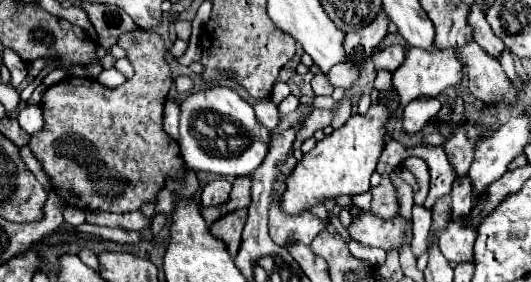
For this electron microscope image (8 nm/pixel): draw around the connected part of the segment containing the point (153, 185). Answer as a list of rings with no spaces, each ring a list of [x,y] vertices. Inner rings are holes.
[[[134,29],[122,33],[116,45],[126,50],[126,57],[134,67],[134,77],[116,89],[108,89],[96,79],[88,77],[66,77],[60,83],[48,87],[42,95],[44,131],[32,135],[28,143],[34,157],[48,173],[54,191],[64,199],[66,205],[84,211],[138,211],[142,203],[156,201],[156,195],[162,189],[166,177],[182,177],[180,147],[162,129],[164,101],[174,83],[170,65],[166,61],[164,39],[156,33]]]

